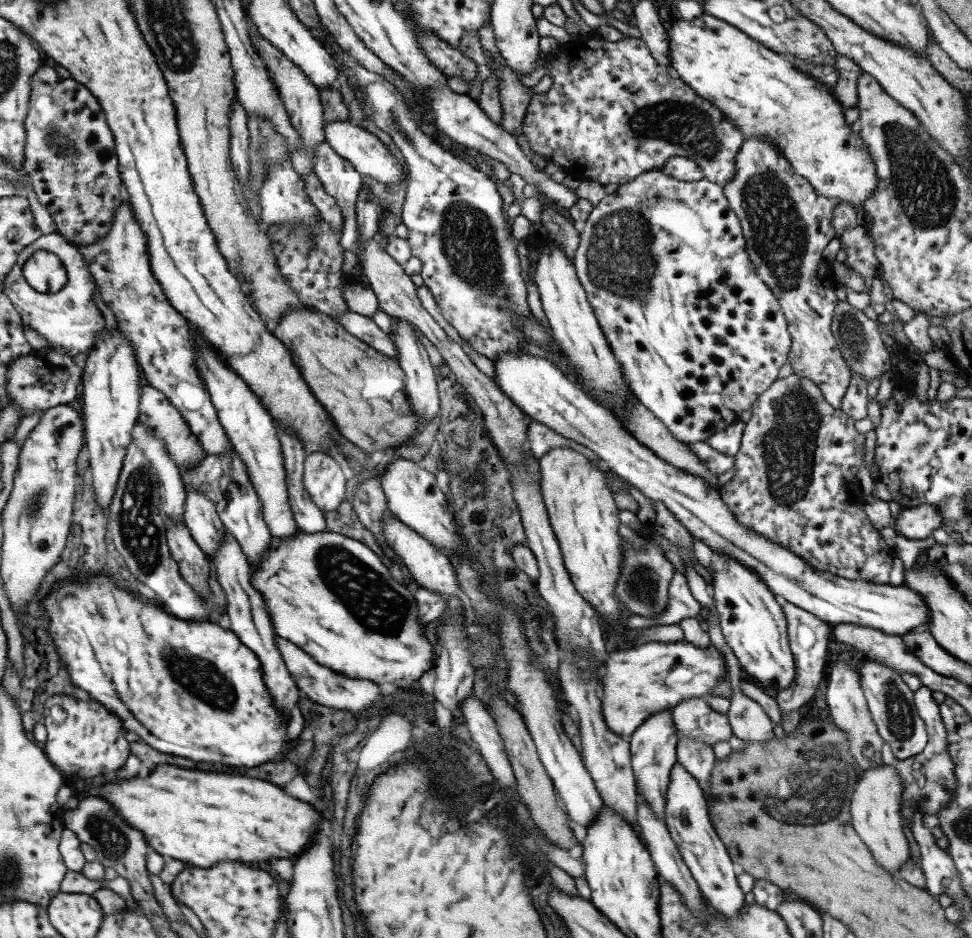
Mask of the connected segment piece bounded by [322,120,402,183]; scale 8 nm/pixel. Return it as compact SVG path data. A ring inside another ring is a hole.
M349 120L324 122L322 129L324 142L333 149L335 154L350 162L363 178L385 183L399 182L402 178L402 166L398 161L398 155L393 156L393 152L389 152L388 148L373 133Z

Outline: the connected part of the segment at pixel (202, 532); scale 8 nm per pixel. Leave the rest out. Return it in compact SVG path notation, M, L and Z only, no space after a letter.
M196 488L185 490L182 523L189 528L191 537L206 556L214 558L216 548L223 539L223 527L213 502Z

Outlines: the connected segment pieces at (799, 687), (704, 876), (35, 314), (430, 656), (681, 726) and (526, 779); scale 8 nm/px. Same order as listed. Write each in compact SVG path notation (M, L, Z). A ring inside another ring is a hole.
M778 599L778 603L784 612L787 627L786 635L795 667L794 683L789 688L776 691L774 697L782 715L797 710L816 695L819 680L825 676L824 650L827 650L825 646L827 646L827 638L830 634L826 622L814 617L810 612L801 610L801 608L797 608L783 599Z
M675 762L669 772L669 783L665 792L664 825L670 839L676 844L680 857L693 881L697 884L707 906L724 918L733 918L744 905L743 891L737 885L732 862L724 844L712 827L706 809L706 800L697 781Z
M57 232L38 236L29 246L23 248L1 284L3 285L1 291L5 297L9 298L11 304L20 314L20 321L23 326L37 332L39 338L46 340L47 347L62 346L67 351L65 354L71 358L78 352L93 346L97 335L104 330L104 319L95 306L95 300L93 300L94 280L88 272L87 264L83 262L83 257L77 252L77 248ZM37 251L51 252L63 264L67 282L55 294L35 294L33 288L27 285L23 275L21 275L21 267L27 258Z
M299 531L289 537L289 539L270 537L268 549L260 558L258 564L251 566L250 583L261 594L263 602L268 608L268 615L270 616L276 636L297 645L303 652L311 656L317 664L326 666L333 670L333 672L344 674L353 679L370 680L376 684L393 682L395 686L399 686L399 690L404 689L405 691L409 690L409 692L417 693L421 690L419 690L416 682L418 682L426 670L431 670L434 667L435 647L432 647L427 637L425 637L425 625L419 622L418 606L415 597L405 586L397 583L389 575L389 571L387 571L387 567L381 562L381 559L370 548L367 548L365 544L361 544L361 541L326 531L319 531L313 534Z
M699 696L680 700L670 709L670 716L678 739L693 738L712 748L732 734L726 715L711 709Z
M493 695L491 697L491 717L493 717L497 733L501 737L501 741L509 760L509 765L512 769L512 774L517 780L517 792L519 792L519 799L523 801L523 805L529 808L529 815L531 820L537 825L537 828L554 844L563 850L569 850L573 846L580 844L572 835L572 831L567 823L566 814L559 803L559 798L555 794L554 786L545 773L541 762L538 760L536 748L532 742L532 738L526 729L526 724L517 711L511 706L507 705L505 699Z

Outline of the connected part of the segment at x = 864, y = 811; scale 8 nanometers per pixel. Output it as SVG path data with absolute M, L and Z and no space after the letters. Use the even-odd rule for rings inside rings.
M885 764L875 765L873 769L869 769L869 771L865 771L859 775L858 782L853 789L853 794L849 802L850 823L853 830L857 833L861 842L869 849L877 865L895 878L897 878L896 872L905 865L909 855L907 840L903 835L900 825L901 819L899 817L900 798L902 796L901 783L902 781L896 770L893 769L893 766Z

